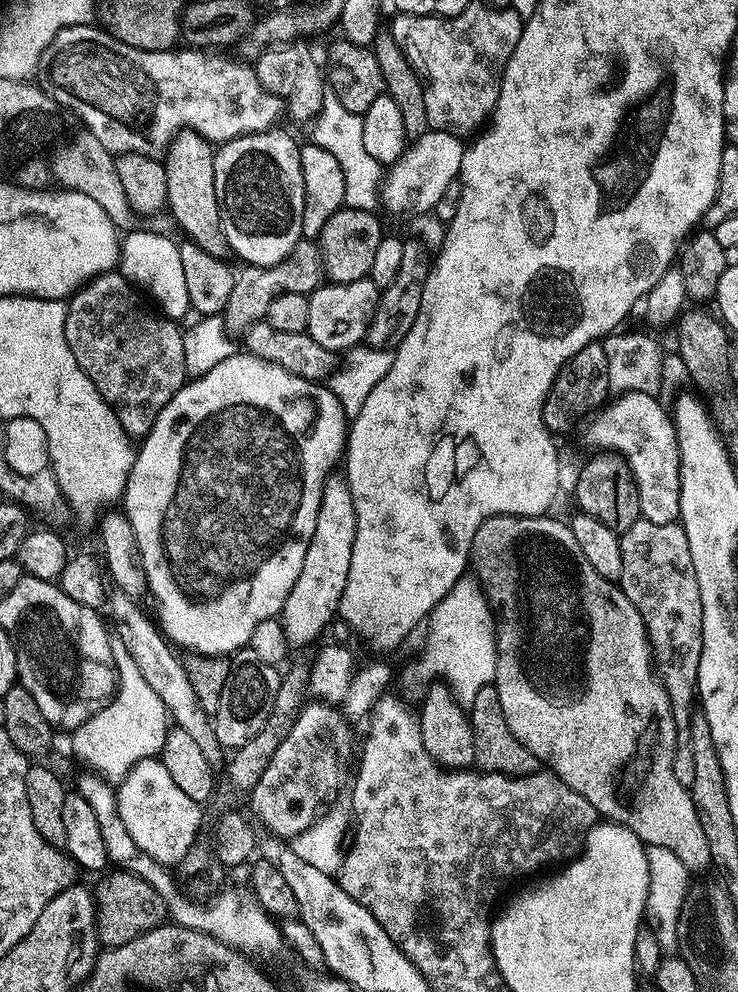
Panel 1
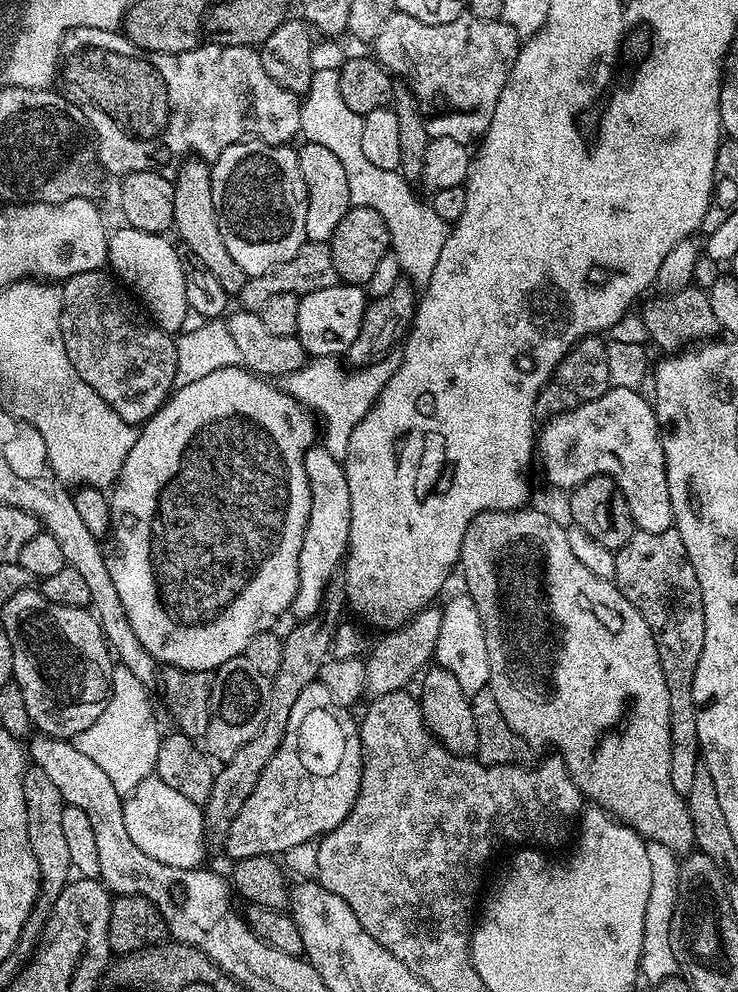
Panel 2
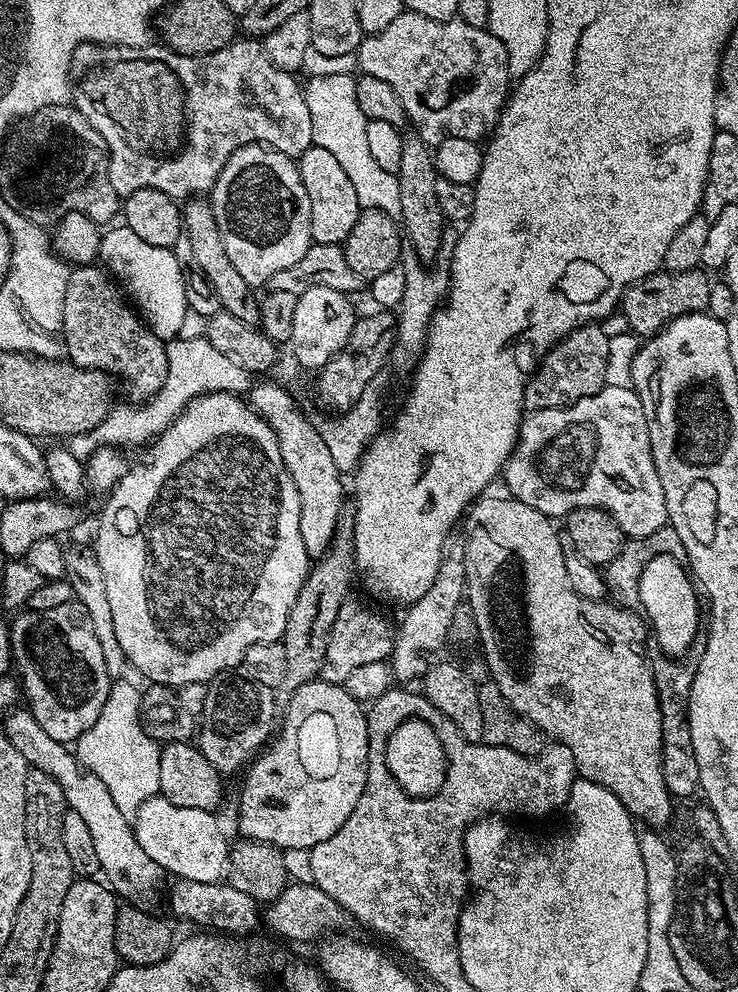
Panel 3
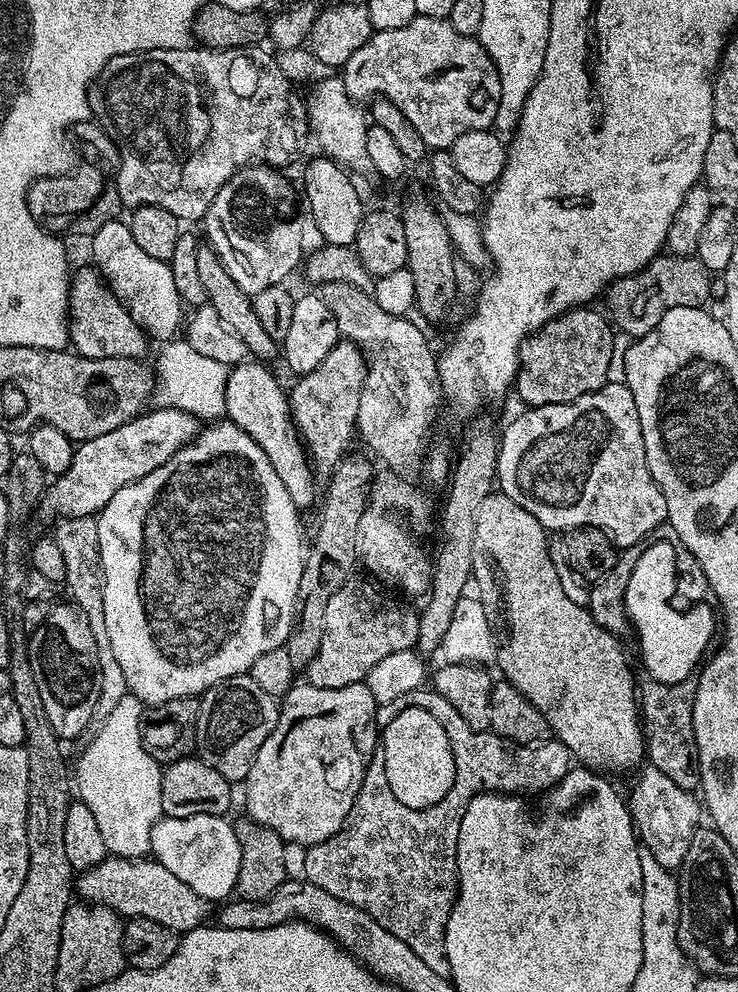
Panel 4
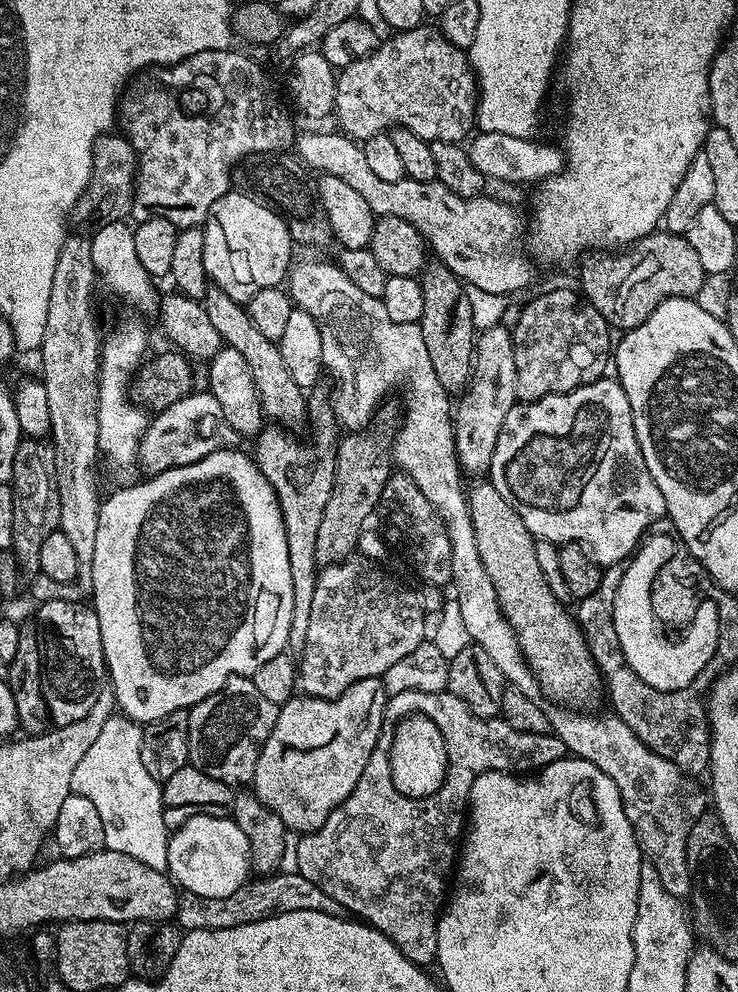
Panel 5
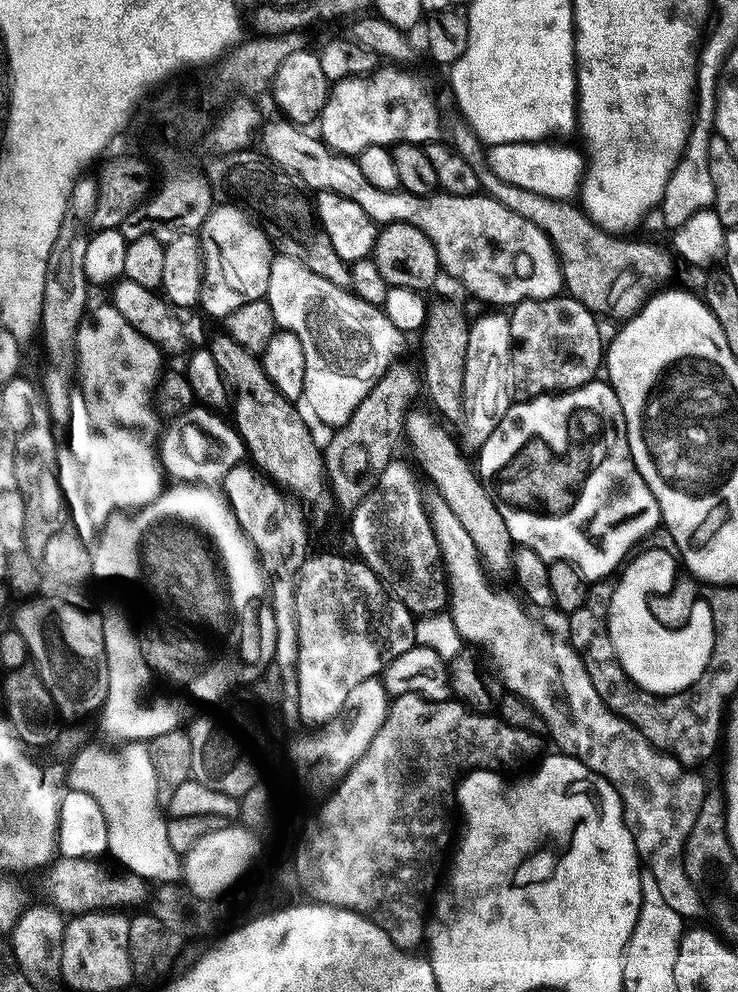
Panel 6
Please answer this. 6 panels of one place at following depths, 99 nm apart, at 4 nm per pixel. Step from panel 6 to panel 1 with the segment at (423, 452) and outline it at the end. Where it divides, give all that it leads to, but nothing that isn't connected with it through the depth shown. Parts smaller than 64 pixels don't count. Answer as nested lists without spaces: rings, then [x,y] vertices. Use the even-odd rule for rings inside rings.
[[[545,514],[545,515],[543,515],[543,516],[492,516],[492,517],[491,517],[491,518],[489,518],[489,519],[488,519],[488,520],[487,520],[487,521],[486,521],[486,522],[482,522],[482,526],[478,526],[478,530],[477,530],[477,531],[476,531],[476,533],[475,533],[475,534],[474,534],[474,542],[473,542],[473,543],[472,543],[472,555],[471,555],[471,557],[470,557],[470,560],[471,560],[471,563],[472,563],[472,564],[473,564],[473,565],[474,565],[474,572],[475,572],[475,568],[476,568],[476,572],[477,572],[477,573],[476,573],[476,572],[475,572],[475,575],[476,575],[476,576],[477,576],[477,579],[478,579],[478,580],[479,580],[479,581],[480,581],[480,583],[481,583],[481,585],[482,585],[482,587],[483,587],[483,590],[484,590],[484,595],[485,595],[485,596],[487,596],[487,597],[488,597],[488,607],[489,607],[489,608],[491,608],[491,609],[492,609],[492,611],[493,611],[493,613],[494,613],[494,616],[495,616],[495,620],[494,620],[494,623],[495,623],[495,626],[496,626],[496,678],[495,678],[495,681],[494,681],[494,683],[495,683],[495,686],[496,686],[496,689],[497,689],[497,690],[498,690],[498,699],[499,699],[499,700],[501,700],[501,702],[502,702],[502,714],[506,714],[506,726],[510,726],[510,734],[514,734],[514,738],[518,738],[518,742],[522,742],[522,746],[526,746],[526,750],[530,750],[530,754],[534,754],[534,758],[538,758],[538,759],[539,759],[539,760],[540,760],[540,761],[541,761],[541,762],[543,762],[543,763],[544,763],[544,764],[545,764],[545,765],[546,765],[546,768],[547,768],[547,771],[550,771],[550,772],[552,772],[552,773],[553,773],[553,774],[555,774],[555,775],[556,775],[556,777],[558,777],[558,779],[559,779],[559,780],[561,780],[561,781],[562,781],[562,782],[566,782],[566,786],[570,786],[570,790],[574,790],[574,794],[582,794],[582,798],[586,798],[586,802],[590,802],[590,806],[594,806],[594,810],[595,810],[595,811],[596,811],[596,813],[598,813],[598,814],[599,814],[599,815],[600,815],[600,816],[601,816],[601,817],[603,817],[603,819],[604,819],[604,820],[605,820],[605,821],[608,821],[608,822],[611,822],[611,823],[614,823],[614,824],[621,824],[621,825],[622,825],[622,826],[626,826],[626,827],[627,827],[627,828],[629,828],[629,829],[630,829],[630,831],[631,831],[631,832],[633,832],[633,833],[634,833],[634,834],[638,834],[638,838],[639,838],[639,839],[640,839],[640,841],[642,841],[642,843],[644,843],[644,844],[645,844],[645,845],[646,845],[646,846],[662,846],[662,847],[663,847],[663,848],[664,848],[664,849],[665,849],[665,850],[674,850],[674,854],[675,854],[675,855],[676,855],[676,856],[677,856],[677,858],[679,858],[679,860],[681,860],[681,862],[682,862],[682,866],[686,866],[686,867],[687,867],[687,868],[688,868],[688,871],[689,871],[689,873],[692,873],[692,874],[696,874],[696,872],[704,872],[704,871],[706,871],[706,870],[707,870],[707,871],[709,871],[709,869],[711,869],[711,868],[712,868],[712,859],[711,859],[711,858],[710,858],[710,845],[708,845],[708,843],[707,843],[707,842],[706,842],[706,833],[704,833],[704,831],[702,831],[702,822],[698,822],[698,810],[697,810],[697,809],[696,809],[696,807],[695,807],[695,806],[694,806],[694,802],[693,802],[693,801],[692,801],[692,793],[691,793],[691,791],[690,791],[690,789],[689,789],[689,788],[687,788],[687,787],[686,787],[686,786],[682,786],[682,782],[678,782],[678,778],[674,778],[674,754],[675,754],[675,753],[676,753],[676,743],[677,743],[677,741],[678,741],[678,737],[677,737],[677,734],[676,734],[676,726],[675,726],[675,720],[674,720],[674,718],[673,718],[673,717],[672,717],[672,710],[671,710],[671,702],[670,702],[670,700],[669,700],[669,699],[668,699],[668,694],[667,694],[667,690],[666,690],[666,688],[665,688],[665,687],[664,687],[664,685],[663,685],[663,683],[661,683],[661,681],[660,681],[660,680],[659,680],[659,679],[658,679],[658,676],[657,676],[657,673],[656,673],[656,672],[655,672],[655,671],[654,671],[654,664],[653,664],[653,668],[652,668],[652,658],[653,658],[653,659],[654,659],[654,656],[653,656],[653,653],[652,653],[652,652],[651,652],[651,651],[650,651],[650,647],[649,647],[649,642],[648,642],[648,636],[647,636],[647,630],[646,630],[646,628],[645,628],[645,626],[644,626],[644,620],[643,620],[643,618],[642,618],[642,614],[640,614],[640,613],[639,613],[639,611],[638,611],[638,610],[637,610],[637,609],[636,609],[636,608],[635,608],[635,606],[634,606],[634,603],[632,603],[632,602],[630,602],[630,600],[629,600],[629,598],[626,598],[626,594],[624,594],[624,593],[623,593],[623,590],[622,590],[622,589],[621,589],[621,588],[620,588],[620,585],[619,585],[619,584],[618,584],[618,583],[616,583],[616,582],[613,582],[613,581],[611,581],[611,580],[607,580],[607,579],[606,579],[606,578],[602,578],[602,574],[598,574],[598,570],[594,570],[594,566],[590,566],[590,562],[586,562],[586,558],[585,558],[585,557],[584,557],[584,555],[583,555],[583,554],[582,554],[582,550],[581,550],[581,548],[579,548],[579,546],[578,546],[578,541],[576,541],[576,539],[575,539],[575,538],[574,538],[574,534],[573,534],[573,533],[572,533],[572,530],[571,530],[571,527],[569,527],[569,525],[568,525],[568,524],[567,524],[567,523],[565,523],[565,521],[564,521],[564,524],[563,524],[563,522],[562,522],[562,521],[560,521],[560,520],[551,520],[551,518],[550,518],[550,517],[551,517],[551,515],[548,515],[548,514]]]

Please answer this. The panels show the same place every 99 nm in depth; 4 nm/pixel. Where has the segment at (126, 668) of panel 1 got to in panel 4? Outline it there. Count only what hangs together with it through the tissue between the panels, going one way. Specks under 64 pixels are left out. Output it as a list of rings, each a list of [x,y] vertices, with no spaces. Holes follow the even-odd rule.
[[[127,695],[114,706],[109,716],[103,717],[100,729],[91,733],[92,741],[84,748],[80,761],[74,768],[74,780],[78,785],[79,799],[90,810],[94,810],[94,818],[98,818],[98,826],[102,830],[102,838],[106,842],[109,853],[115,857],[144,858],[152,850],[152,828],[161,819],[160,795],[162,794],[162,766],[148,753],[142,742],[140,729],[146,716],[146,705],[137,696]]]

